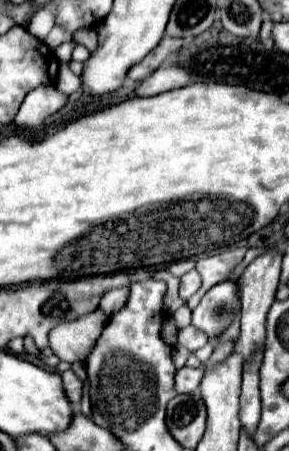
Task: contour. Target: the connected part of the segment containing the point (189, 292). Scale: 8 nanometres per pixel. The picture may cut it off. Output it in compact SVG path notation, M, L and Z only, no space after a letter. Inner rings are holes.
M191 270L191 272L187 272L185 276L181 276L179 296L181 296L183 300L187 300L189 296L193 296L193 294L199 290L199 286L201 286L201 278L199 278L197 270Z

